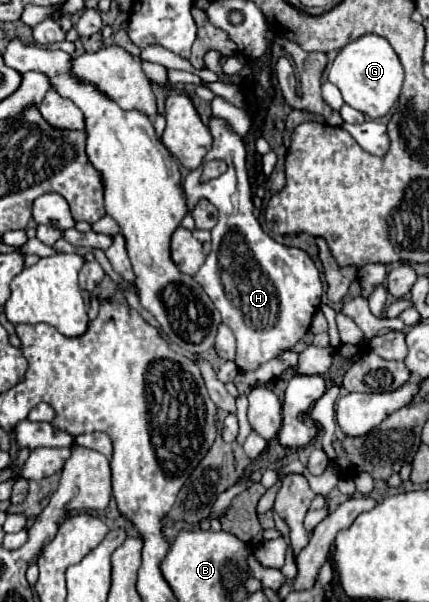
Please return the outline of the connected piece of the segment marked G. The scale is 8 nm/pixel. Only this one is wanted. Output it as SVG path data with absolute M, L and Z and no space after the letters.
M364 35L356 41L350 41L344 49L340 49L338 57L330 67L328 79L340 89L344 101L350 107L362 111L372 119L378 119L384 117L398 101L402 91L402 81L404 81L404 69L398 61L398 55L394 53L394 49L384 37Z

